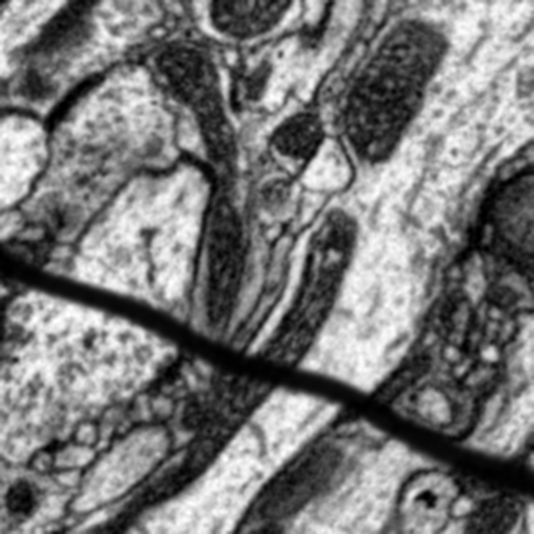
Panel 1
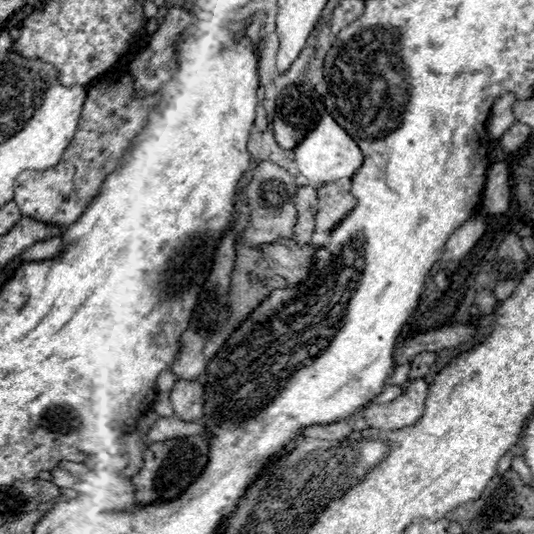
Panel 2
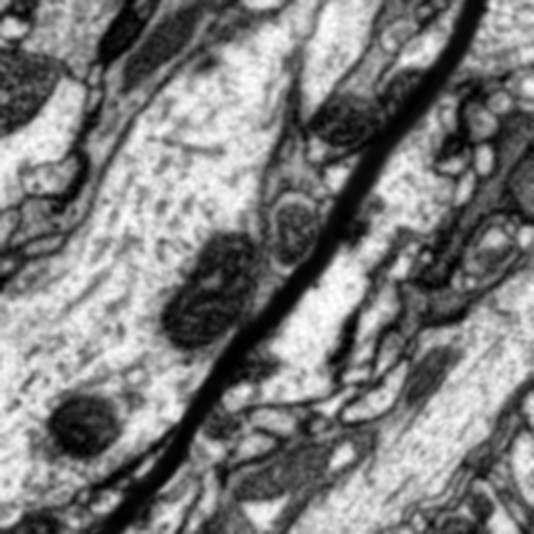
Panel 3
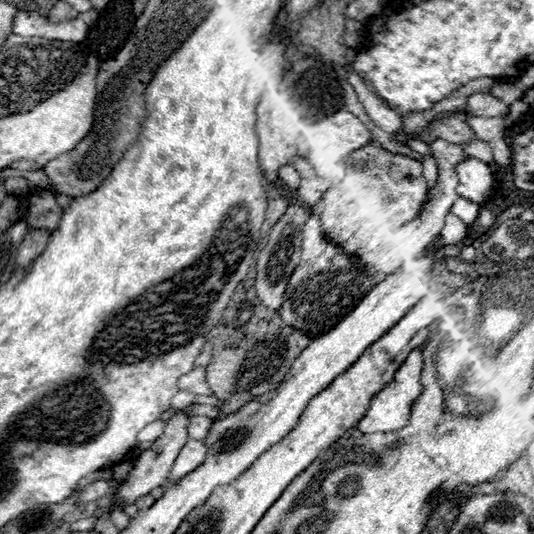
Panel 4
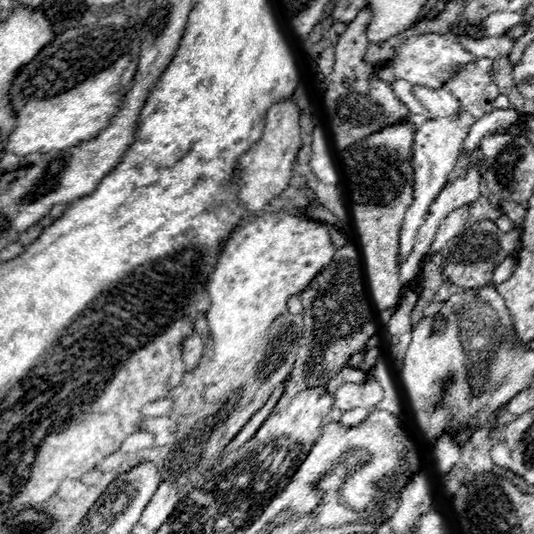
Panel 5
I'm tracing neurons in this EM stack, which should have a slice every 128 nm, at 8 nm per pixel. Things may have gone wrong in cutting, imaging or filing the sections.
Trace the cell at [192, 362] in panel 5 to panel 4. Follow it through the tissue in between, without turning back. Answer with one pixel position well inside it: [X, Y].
[195, 382]

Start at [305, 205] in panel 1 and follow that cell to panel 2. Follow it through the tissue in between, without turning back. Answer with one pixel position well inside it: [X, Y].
[334, 200]

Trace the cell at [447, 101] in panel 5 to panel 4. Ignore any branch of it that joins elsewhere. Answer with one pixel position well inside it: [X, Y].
[486, 106]

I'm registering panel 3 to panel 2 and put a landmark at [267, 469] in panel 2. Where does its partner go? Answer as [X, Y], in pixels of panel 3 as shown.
[239, 469]

